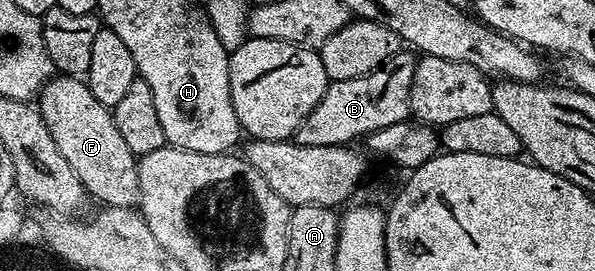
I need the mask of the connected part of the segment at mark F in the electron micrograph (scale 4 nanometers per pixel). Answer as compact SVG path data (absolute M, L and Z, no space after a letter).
M83 77L49 78L38 95L38 109L46 120L46 128L50 128L50 136L54 136L54 144L58 144L58 152L62 152L62 156L66 156L66 164L74 168L89 199L97 198L104 206L129 208L139 203L137 155L126 148L118 127L114 125L111 109L98 104Z

